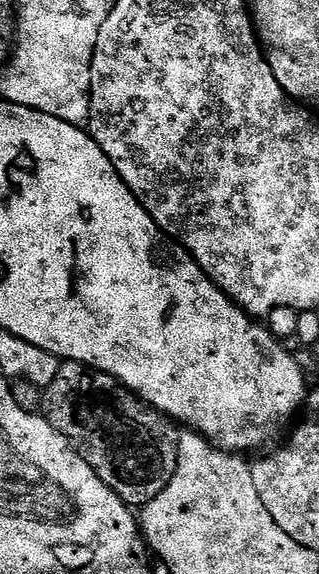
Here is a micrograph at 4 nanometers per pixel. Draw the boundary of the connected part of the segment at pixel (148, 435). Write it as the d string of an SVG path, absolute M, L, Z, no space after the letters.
M59 363L56 378L43 391L41 415L70 441L94 473L131 506L144 505L160 494L178 465L179 433L174 432L175 425L121 387L116 378L95 368Z

